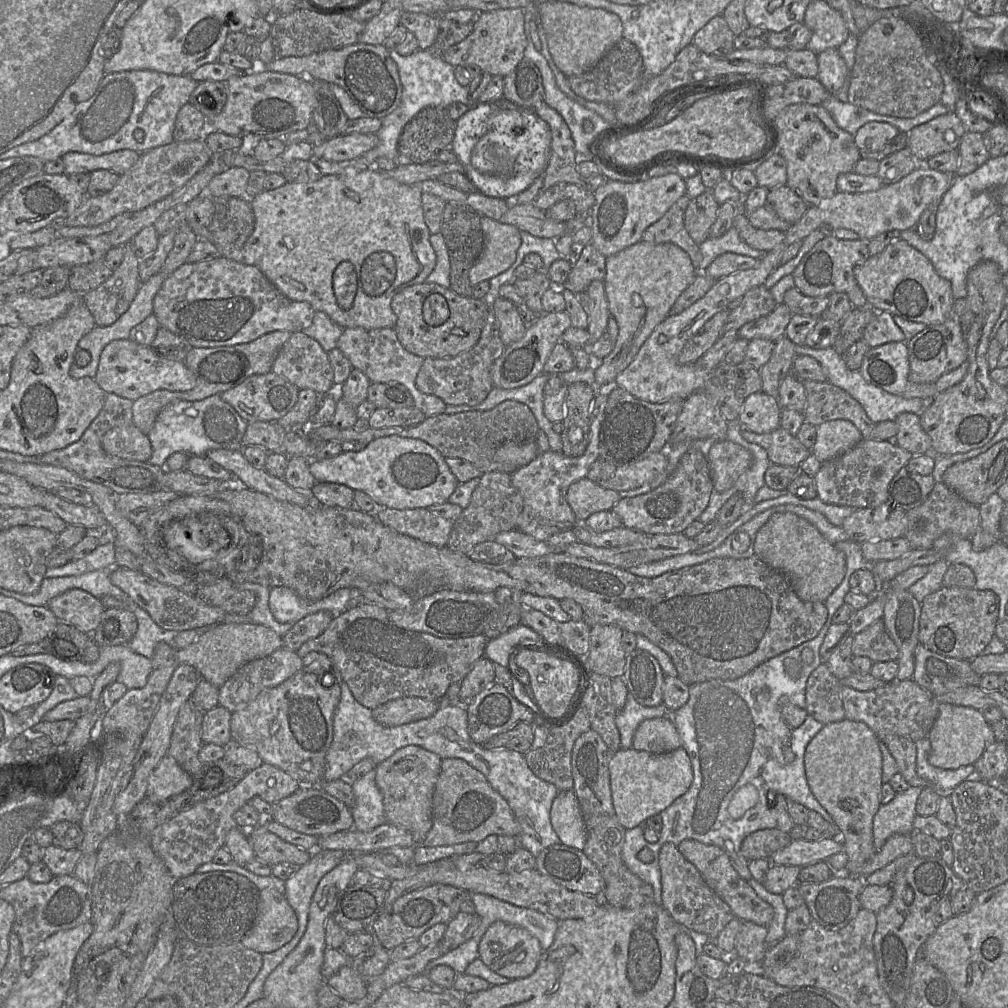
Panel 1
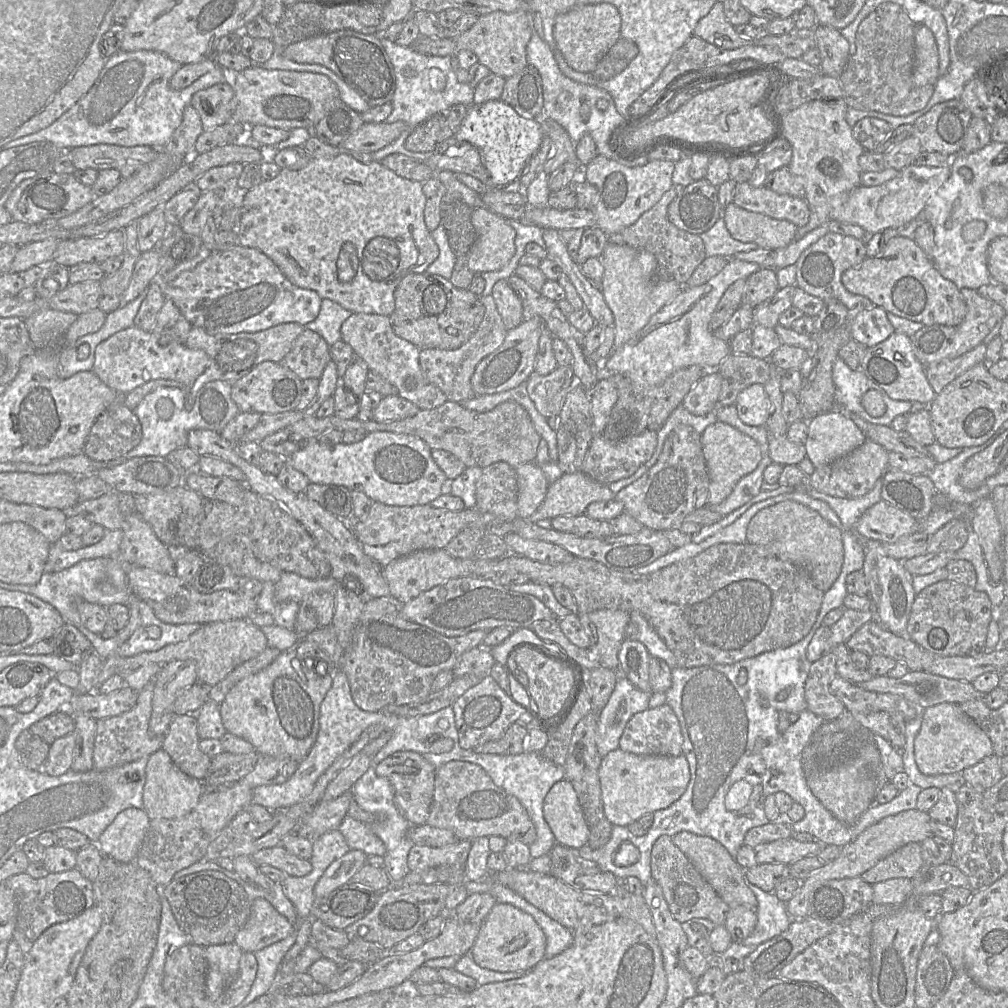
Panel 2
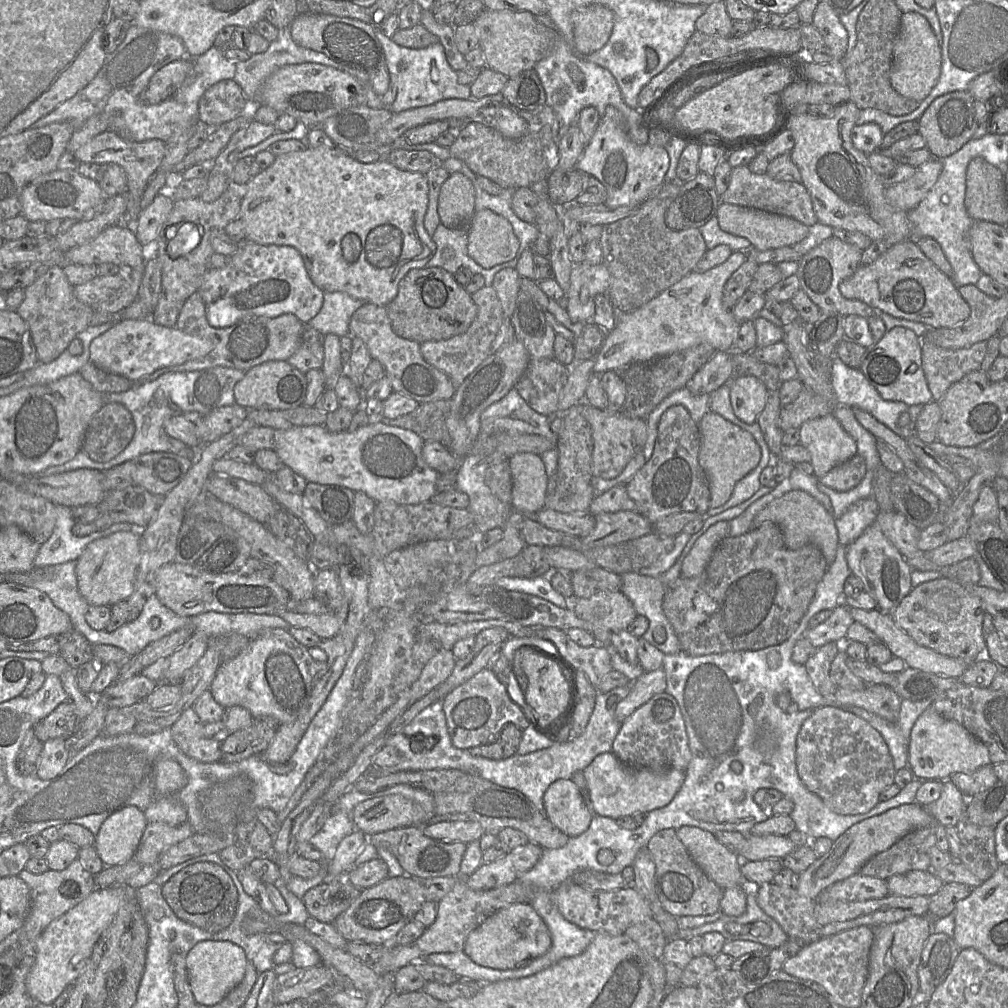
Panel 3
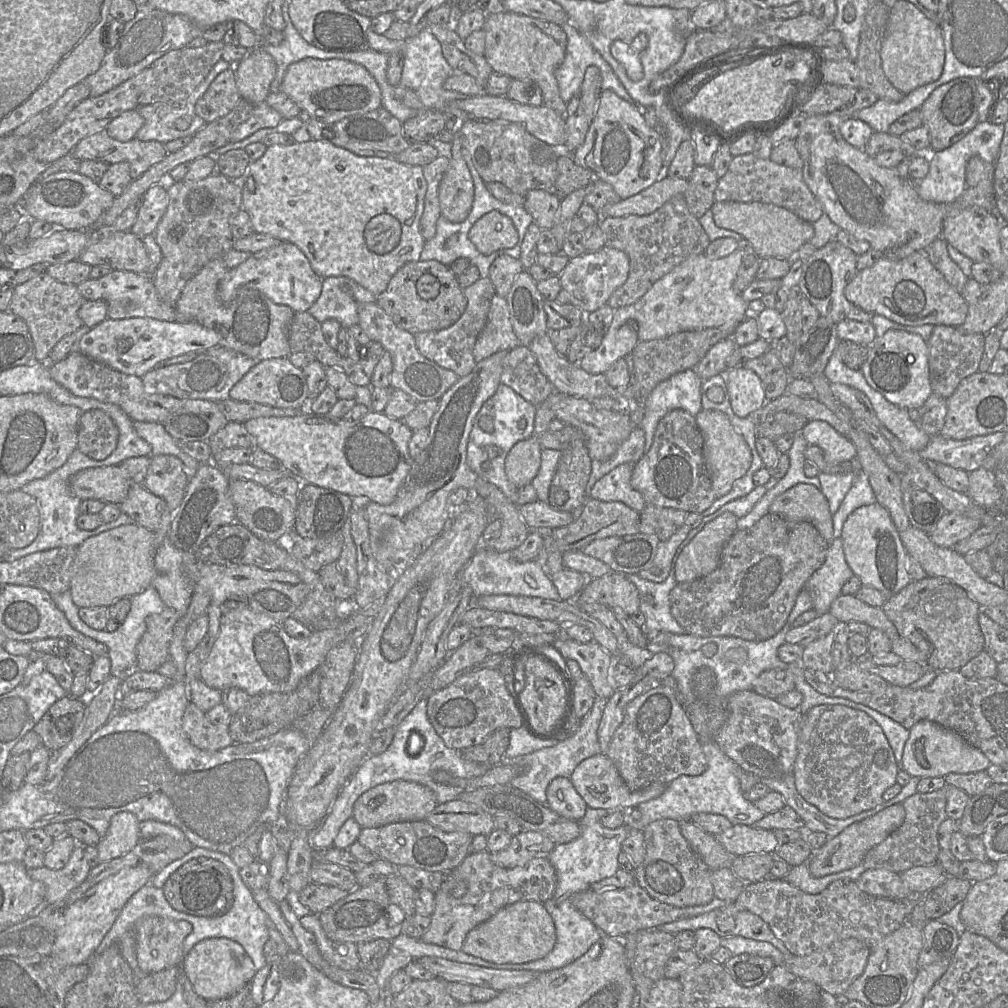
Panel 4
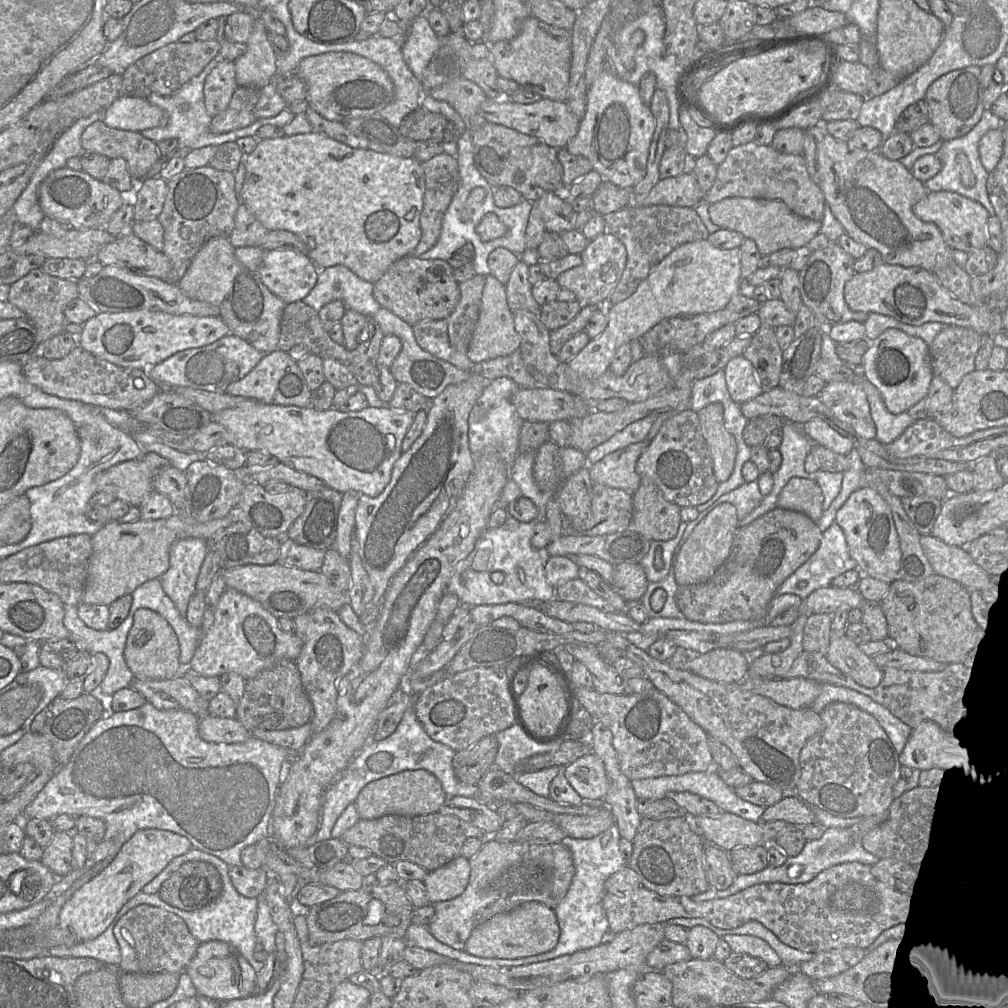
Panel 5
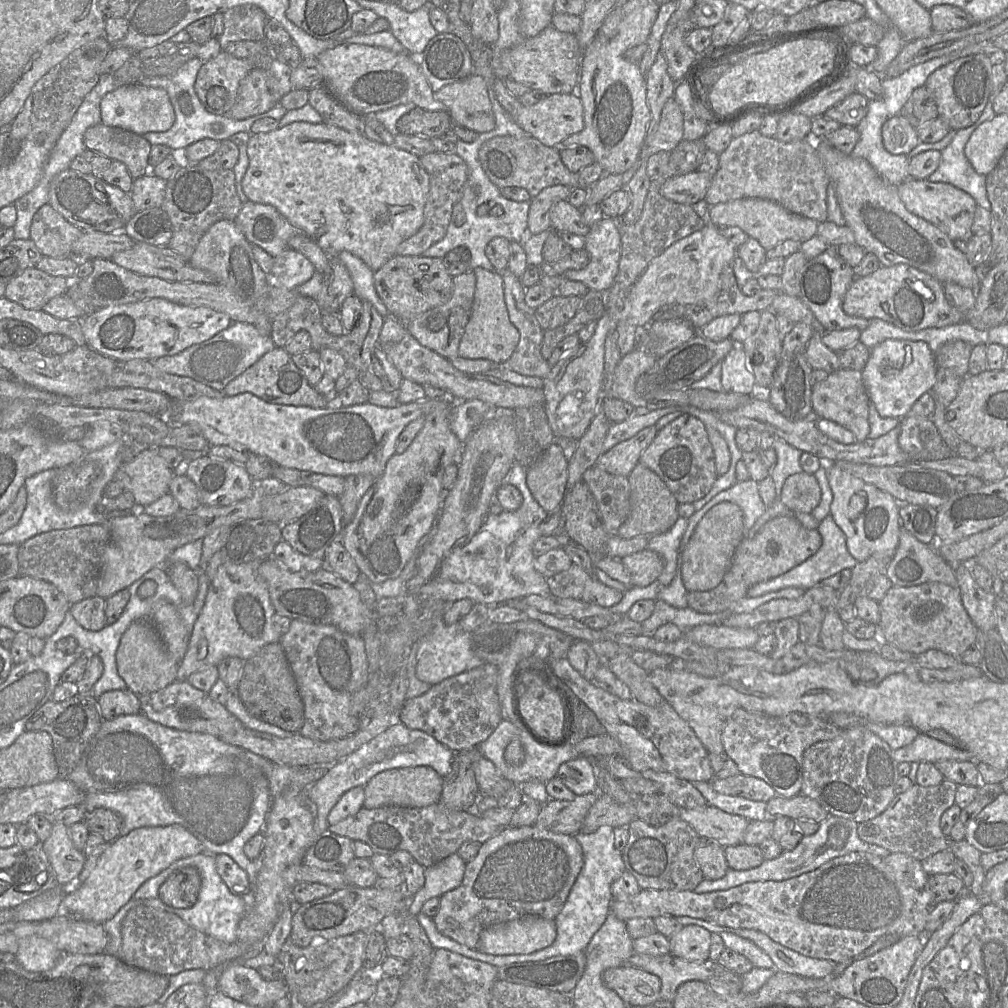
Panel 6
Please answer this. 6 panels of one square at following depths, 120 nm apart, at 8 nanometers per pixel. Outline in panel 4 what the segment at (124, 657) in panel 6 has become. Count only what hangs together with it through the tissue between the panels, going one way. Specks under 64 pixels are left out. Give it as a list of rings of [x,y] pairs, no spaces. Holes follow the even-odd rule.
[[[170,607],[146,618],[146,630],[136,646],[136,669],[156,672],[169,659],[169,647],[178,619],[178,613]]]

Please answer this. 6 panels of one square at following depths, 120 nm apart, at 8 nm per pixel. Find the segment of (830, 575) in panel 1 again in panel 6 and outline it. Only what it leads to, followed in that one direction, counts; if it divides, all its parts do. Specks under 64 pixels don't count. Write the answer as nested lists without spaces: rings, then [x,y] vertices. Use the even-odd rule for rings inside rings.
[[[803,471],[785,480],[780,499],[793,512],[811,513],[821,500],[821,488],[815,475]]]

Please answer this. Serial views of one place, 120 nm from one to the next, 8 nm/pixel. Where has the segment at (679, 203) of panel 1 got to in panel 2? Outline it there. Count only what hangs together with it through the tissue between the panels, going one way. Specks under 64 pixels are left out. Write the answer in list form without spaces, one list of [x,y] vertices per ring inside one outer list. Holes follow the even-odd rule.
[[[673,184],[661,199],[651,209],[643,213],[634,224],[621,232],[609,235],[609,242],[652,253],[658,262],[657,278],[675,280],[681,285],[688,282],[696,268],[706,258],[701,236],[677,228],[668,219],[668,206],[682,194],[684,188],[682,185]]]

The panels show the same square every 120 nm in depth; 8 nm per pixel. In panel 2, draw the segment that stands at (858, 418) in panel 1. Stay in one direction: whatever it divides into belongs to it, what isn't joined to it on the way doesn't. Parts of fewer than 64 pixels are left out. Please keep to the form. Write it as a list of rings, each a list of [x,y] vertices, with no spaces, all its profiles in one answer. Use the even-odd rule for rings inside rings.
[[[869,423],[867,439],[883,446],[888,452],[895,451],[907,457],[919,457],[932,469],[937,464],[928,453],[927,447],[915,441],[906,431],[895,431],[891,426]]]

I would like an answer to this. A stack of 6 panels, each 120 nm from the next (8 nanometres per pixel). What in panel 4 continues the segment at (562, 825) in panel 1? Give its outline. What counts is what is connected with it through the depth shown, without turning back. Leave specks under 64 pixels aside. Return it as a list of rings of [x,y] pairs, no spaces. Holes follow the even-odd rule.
[[[569,778],[553,779],[547,788],[546,795],[548,807],[560,816],[572,821],[580,821],[585,816],[588,805]]]

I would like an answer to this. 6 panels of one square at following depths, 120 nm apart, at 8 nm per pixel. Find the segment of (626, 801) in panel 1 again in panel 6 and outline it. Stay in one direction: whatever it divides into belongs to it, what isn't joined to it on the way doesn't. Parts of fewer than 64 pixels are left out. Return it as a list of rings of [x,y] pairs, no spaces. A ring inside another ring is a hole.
[[[579,756],[561,764],[556,778],[561,780],[575,795],[599,792],[594,764],[585,756]]]

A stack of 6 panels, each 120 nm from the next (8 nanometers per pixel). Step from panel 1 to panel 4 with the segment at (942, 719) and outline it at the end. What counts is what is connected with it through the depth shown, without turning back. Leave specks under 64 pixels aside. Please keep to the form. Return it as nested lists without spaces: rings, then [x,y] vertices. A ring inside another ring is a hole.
[[[921,720],[909,730],[901,767],[911,777],[944,777],[949,773],[974,773],[986,770],[989,759],[977,748],[969,744],[955,731],[942,727],[930,720]]]

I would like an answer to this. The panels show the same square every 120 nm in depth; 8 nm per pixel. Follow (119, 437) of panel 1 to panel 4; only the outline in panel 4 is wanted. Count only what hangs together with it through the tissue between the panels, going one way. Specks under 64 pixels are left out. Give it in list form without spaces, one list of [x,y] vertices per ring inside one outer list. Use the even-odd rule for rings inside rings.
[[[101,409],[83,412],[78,422],[77,448],[94,460],[107,458],[116,448],[119,429]]]

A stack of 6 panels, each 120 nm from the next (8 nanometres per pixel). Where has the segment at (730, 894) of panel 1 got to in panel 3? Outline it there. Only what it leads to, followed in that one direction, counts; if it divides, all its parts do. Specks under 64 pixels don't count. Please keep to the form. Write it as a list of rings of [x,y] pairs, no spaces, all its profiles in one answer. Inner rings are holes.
[[[682,826],[676,830],[676,834],[693,861],[722,889],[732,886],[743,887],[746,879],[741,873],[741,859],[735,852],[720,843],[713,833],[694,826]]]

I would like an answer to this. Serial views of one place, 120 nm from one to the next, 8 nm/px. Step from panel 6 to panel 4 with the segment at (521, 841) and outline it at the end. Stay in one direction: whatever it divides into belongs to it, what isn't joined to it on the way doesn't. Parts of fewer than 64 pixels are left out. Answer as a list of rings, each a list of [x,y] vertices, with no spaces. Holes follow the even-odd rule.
[[[488,850],[468,854],[457,868],[446,875],[435,893],[435,908],[431,915],[431,923],[421,940],[460,951],[467,934],[489,920],[499,910],[519,901],[545,903],[553,896],[556,884],[556,871],[548,858],[534,858],[522,866],[507,869],[496,865]],[[455,882],[467,884],[467,892],[461,898],[454,898],[451,895]]]

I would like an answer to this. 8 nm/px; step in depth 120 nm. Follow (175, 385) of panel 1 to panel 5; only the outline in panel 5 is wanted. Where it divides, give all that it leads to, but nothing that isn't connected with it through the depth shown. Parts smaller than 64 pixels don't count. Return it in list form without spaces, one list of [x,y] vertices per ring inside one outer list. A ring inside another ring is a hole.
[[[142,309],[128,312],[97,313],[83,324],[81,334],[76,337],[79,346],[100,359],[118,366],[148,371],[150,366],[164,361],[179,351],[212,344],[229,333],[229,327],[219,316],[174,315],[158,310]]]

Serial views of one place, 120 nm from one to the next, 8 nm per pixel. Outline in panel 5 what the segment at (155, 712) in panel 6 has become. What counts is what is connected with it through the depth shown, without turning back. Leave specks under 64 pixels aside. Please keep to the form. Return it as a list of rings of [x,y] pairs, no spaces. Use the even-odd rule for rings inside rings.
[[[182,676],[172,679],[149,680],[133,678],[130,687],[142,694],[159,710],[182,709],[200,718],[209,715],[205,701]]]

